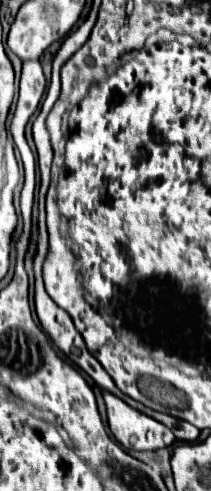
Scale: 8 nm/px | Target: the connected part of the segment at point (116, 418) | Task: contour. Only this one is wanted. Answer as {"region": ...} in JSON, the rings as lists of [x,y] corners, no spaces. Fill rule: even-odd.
{"region":[[[103,390],[107,406],[107,422],[115,440],[127,450],[157,450],[171,446],[175,434],[161,422],[131,408],[115,394]]]}

